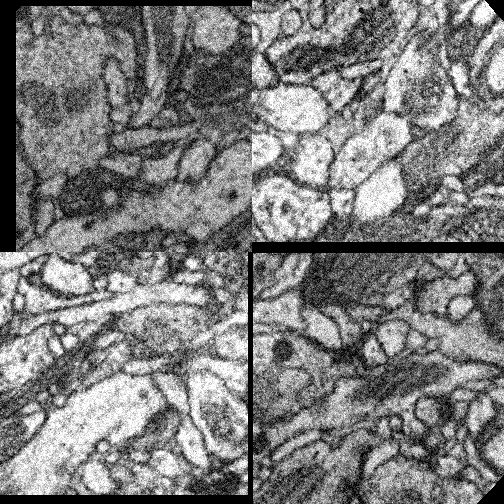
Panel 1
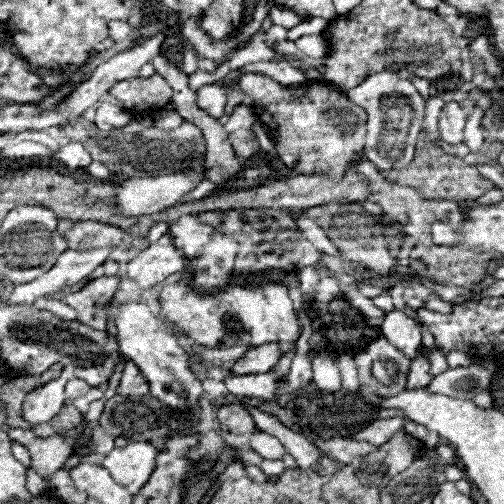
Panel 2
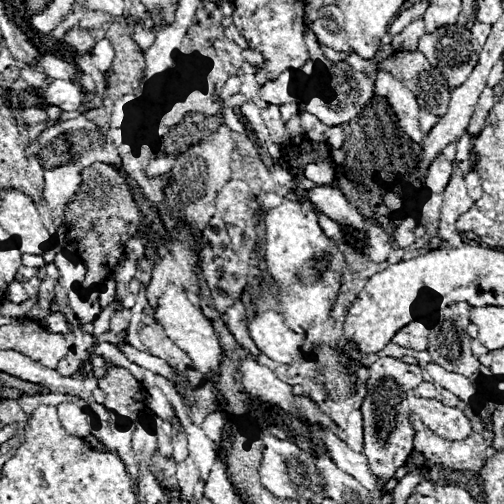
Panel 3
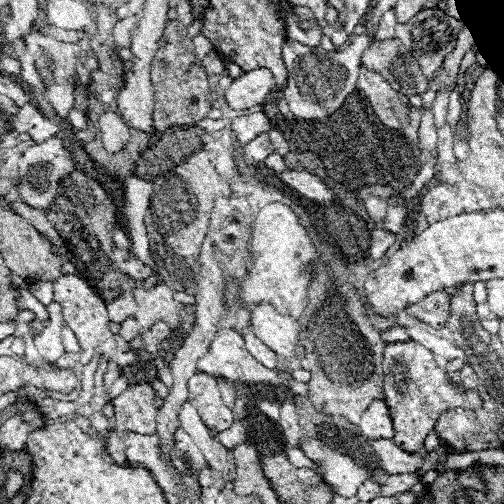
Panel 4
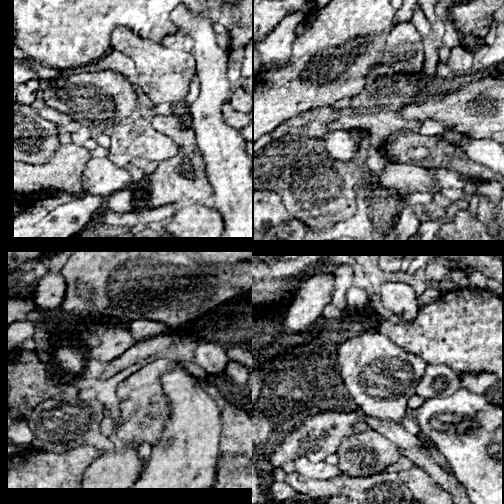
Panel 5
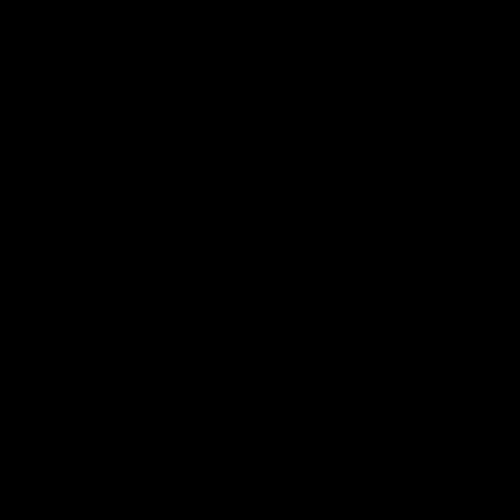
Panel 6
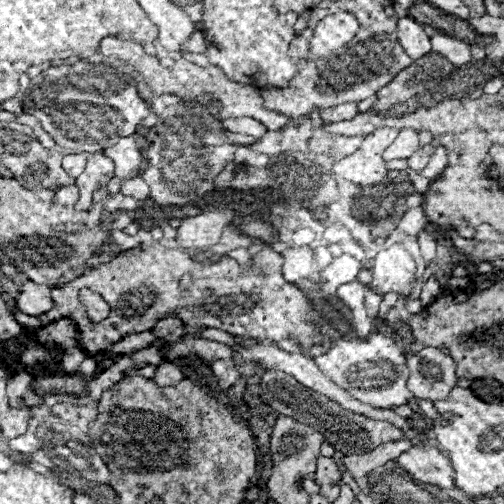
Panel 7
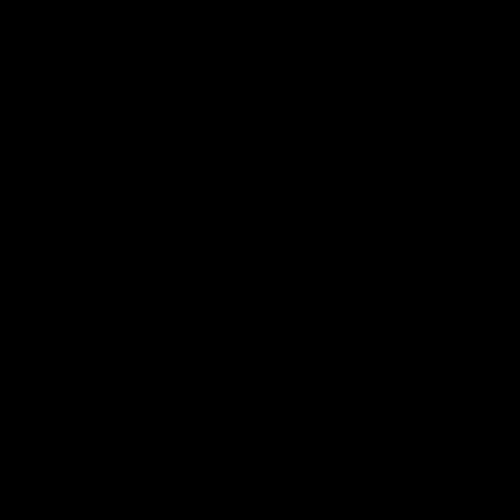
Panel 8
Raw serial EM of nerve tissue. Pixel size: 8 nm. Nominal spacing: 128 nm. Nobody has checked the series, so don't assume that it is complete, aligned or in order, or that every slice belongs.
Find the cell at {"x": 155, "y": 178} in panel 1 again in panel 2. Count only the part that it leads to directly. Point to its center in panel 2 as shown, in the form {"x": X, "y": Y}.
{"x": 253, "y": 386}

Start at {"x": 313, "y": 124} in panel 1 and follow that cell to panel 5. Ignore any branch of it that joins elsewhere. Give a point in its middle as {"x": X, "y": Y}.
{"x": 184, "y": 465}

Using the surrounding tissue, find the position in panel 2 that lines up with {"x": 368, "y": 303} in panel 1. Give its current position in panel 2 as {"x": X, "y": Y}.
{"x": 200, "y": 137}

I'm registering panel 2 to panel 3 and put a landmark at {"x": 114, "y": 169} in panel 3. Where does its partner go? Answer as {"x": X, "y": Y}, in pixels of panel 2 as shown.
{"x": 366, "y": 138}

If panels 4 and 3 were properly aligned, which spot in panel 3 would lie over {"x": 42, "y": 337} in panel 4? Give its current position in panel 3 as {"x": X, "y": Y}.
{"x": 34, "y": 311}

